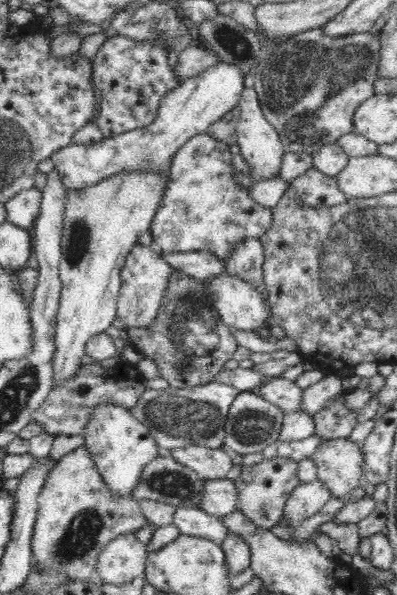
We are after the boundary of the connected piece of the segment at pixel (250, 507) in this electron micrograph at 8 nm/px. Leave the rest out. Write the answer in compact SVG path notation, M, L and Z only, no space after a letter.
M269 458L244 468L234 480L238 489L238 511L246 515L254 525L270 530L283 520L285 504L292 491L300 484L297 477L298 462L290 458Z

